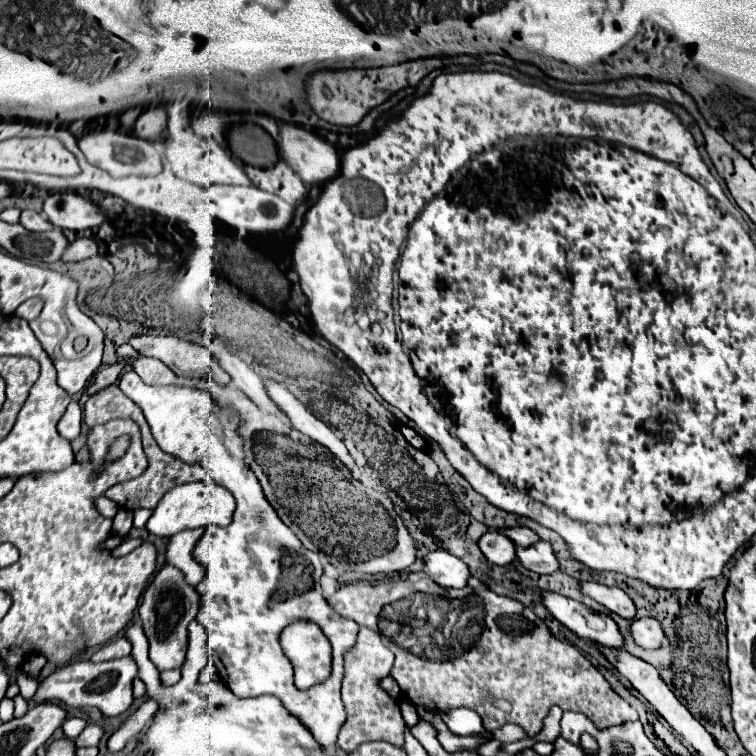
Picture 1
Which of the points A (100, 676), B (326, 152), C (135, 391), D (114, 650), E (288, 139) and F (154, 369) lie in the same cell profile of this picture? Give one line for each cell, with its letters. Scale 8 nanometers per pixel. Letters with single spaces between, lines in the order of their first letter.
A
B E
C
D
F

